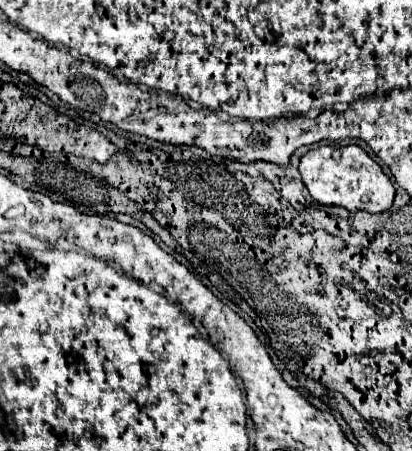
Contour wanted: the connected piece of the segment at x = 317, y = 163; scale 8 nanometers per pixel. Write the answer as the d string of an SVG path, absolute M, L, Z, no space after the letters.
M351 144L343 148L333 148L333 146L319 146L315 150L309 150L299 164L299 172L303 176L303 182L309 190L309 194L325 206L343 206L351 212L365 210L371 214L387 212L393 204L395 188L391 180L383 174L381 166L369 158L369 154Z

